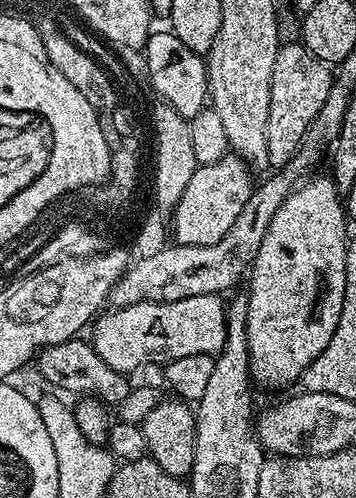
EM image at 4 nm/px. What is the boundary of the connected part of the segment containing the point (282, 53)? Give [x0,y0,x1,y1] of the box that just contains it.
[267,43,334,169]

